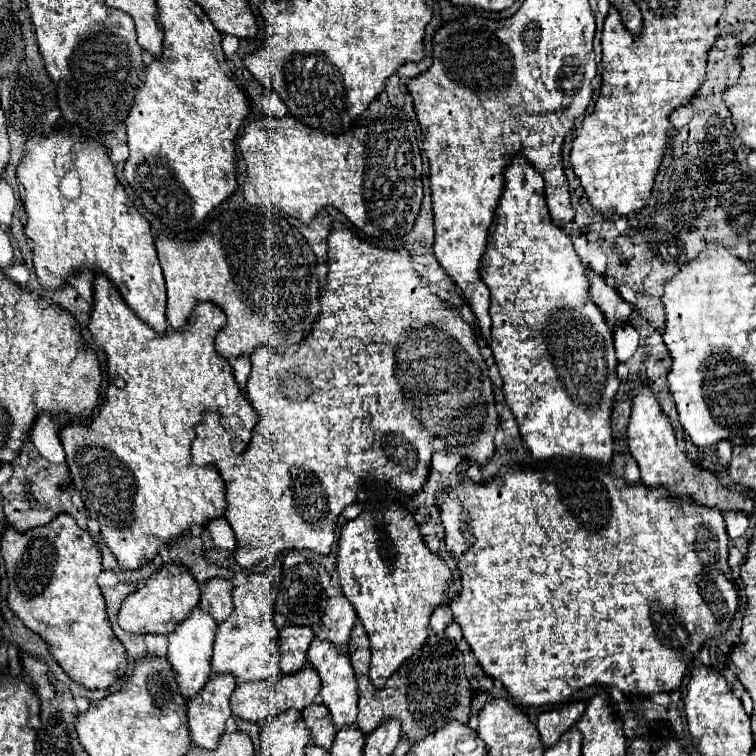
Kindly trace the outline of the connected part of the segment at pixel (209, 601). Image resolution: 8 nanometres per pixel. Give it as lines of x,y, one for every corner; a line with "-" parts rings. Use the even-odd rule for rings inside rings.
212,578
204,584
204,590
202,590
202,596
200,596
200,608
208,614
214,616
216,622
222,622
226,620
234,606
232,606
232,582
230,580
224,580
224,578

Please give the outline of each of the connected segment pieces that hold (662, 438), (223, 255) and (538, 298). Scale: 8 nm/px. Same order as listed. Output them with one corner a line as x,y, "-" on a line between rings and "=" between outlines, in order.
638,388
634,392
632,414
630,414
630,424
628,424
628,446
630,446
634,460
640,466
642,482
648,484
648,488
664,486
674,496
692,496
696,502
704,506
716,506
722,512
742,510
750,514
754,510
752,498
748,494
728,490
726,486
720,484
720,480
710,470
704,470
692,458
686,456
686,452
676,442
674,428
668,416
662,412
656,394
650,388
=
238,188
236,200
226,200
226,208
224,204
216,208
208,218
204,232
198,238
184,242
158,234
154,244
166,278
166,294
168,294
166,318
174,330
186,324
196,300
210,300
218,304
228,316
226,320
228,324
215,338
216,351
224,358
252,354
256,348
266,344
278,348
286,342
300,342
310,334
312,324
316,322
320,312
320,302
318,302
320,286
314,270
316,256
308,246
306,238
302,236
302,232
278,208
252,206
244,200
242,188
=
514,156
512,162
504,168
504,190
500,196
500,204
496,208
494,214
494,222
488,234
488,246
486,252
482,256
480,262
480,278
482,282
488,286
490,290
490,316
492,316
492,340
490,340
490,348
494,352
494,360
498,364
498,370
502,374
504,386
504,400
510,406
520,434
524,438
524,442
528,444
530,452
534,454
534,458
538,460
546,460
552,456
584,456
584,458
592,458
598,460
602,464
608,464
612,460
612,430
610,430
610,414
612,414
612,402
614,402
614,394
620,386
620,380
616,376
616,354
614,354
614,340
612,340
612,328
606,324
604,320
604,312
600,312
600,308
596,308
596,304
592,302
592,298
588,296
588,276
586,276
586,266
580,262
578,254
574,252
572,246
572,238
552,222
550,214
548,214
548,206
544,200
544,180
542,176
534,170
534,166
524,160
522,156

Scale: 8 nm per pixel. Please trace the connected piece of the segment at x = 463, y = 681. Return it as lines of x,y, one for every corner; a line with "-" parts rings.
356,622
348,640
350,660
358,680
358,728
364,734
376,730
384,720
398,718
402,722
402,732
410,740
410,744
422,740
424,736
440,730
448,720
456,718
462,724
468,722
470,702
472,702
472,686
464,674
464,658
462,650
456,642
446,636
436,636
430,628
428,642
420,648
420,652
412,654
386,682
384,688
374,688
368,676
370,670
370,644
362,622

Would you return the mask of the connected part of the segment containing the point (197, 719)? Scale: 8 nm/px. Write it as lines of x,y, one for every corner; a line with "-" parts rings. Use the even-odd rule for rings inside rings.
212,676
206,686
194,696
188,700
188,728
190,728
190,736
192,736
192,742
200,748
206,748
206,750
214,750
218,746
218,740
220,736
224,734
226,730
226,720
232,716
232,710
230,710
230,694
234,692
236,688
236,678
234,676

